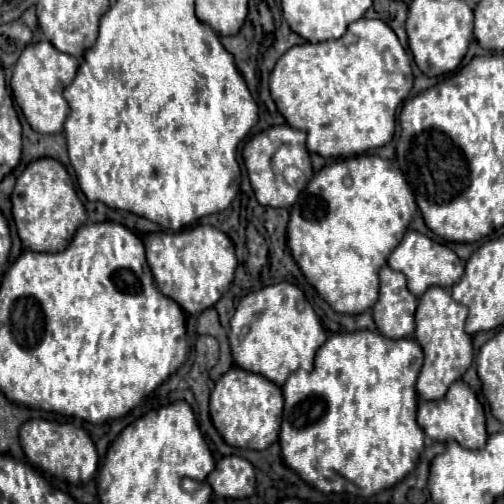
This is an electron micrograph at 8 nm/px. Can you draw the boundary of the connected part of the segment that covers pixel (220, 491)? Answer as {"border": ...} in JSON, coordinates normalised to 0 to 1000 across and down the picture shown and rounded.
{"border":[[[470,903],[442,907],[431,915],[427,935],[411,946],[431,986],[482,990],[506,978],[506,935],[502,923]]]}

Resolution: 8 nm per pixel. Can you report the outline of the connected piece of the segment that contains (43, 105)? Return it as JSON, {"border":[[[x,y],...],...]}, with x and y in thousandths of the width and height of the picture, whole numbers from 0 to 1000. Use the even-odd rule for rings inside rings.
{"border":[[[97,81],[62,85],[46,97],[26,137],[22,177],[62,256],[69,256],[73,264],[117,264],[125,256],[125,228],[133,232],[137,220],[137,208],[125,192],[125,177],[145,161],[153,133],[157,121],[149,113],[121,105]]]}

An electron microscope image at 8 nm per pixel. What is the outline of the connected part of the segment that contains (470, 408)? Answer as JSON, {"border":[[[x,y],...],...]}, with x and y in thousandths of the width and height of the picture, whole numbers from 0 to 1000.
{"border":[[[903,756],[891,768],[887,784],[871,796],[835,796],[827,815],[827,839],[855,871],[875,879],[907,875],[907,879],[919,879],[919,887],[927,891],[950,891],[950,887],[962,887],[962,875],[966,875],[958,804],[946,796],[946,788],[919,756]]]}

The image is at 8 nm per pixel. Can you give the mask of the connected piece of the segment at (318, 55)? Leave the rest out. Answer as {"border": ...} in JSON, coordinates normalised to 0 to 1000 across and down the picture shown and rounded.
{"border":[[[712,38],[704,46],[692,50],[688,65],[669,77],[669,81],[641,81],[641,85],[601,85],[601,89],[585,89],[577,93],[550,125],[546,125],[546,137],[538,141],[538,153],[534,153],[534,177],[538,177],[538,192],[554,216],[554,224],[565,232],[569,248],[585,252],[585,256],[597,256],[609,264],[609,300],[617,304],[629,304],[637,312],[696,312],[696,308],[716,308],[732,296],[748,296],[748,292],[760,292],[764,284],[776,280],[780,264],[784,264],[784,220],[788,212],[800,204],[800,196],[812,188],[819,173],[819,141],[815,141],[815,113],[808,109],[808,101],[796,93],[788,69],[780,65],[780,58],[760,46],[756,38]]]}

